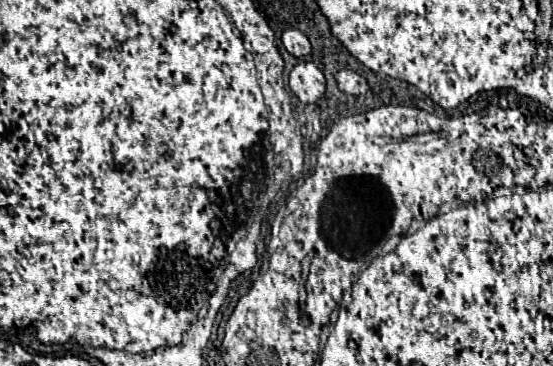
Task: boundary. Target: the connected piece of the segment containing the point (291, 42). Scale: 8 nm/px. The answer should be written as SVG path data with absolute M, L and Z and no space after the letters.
M295 28L285 30L283 36L281 36L281 40L283 40L287 52L289 52L291 56L295 56L295 58L305 58L305 56L311 54L311 44L309 44L307 36L305 36L303 32L295 30Z

